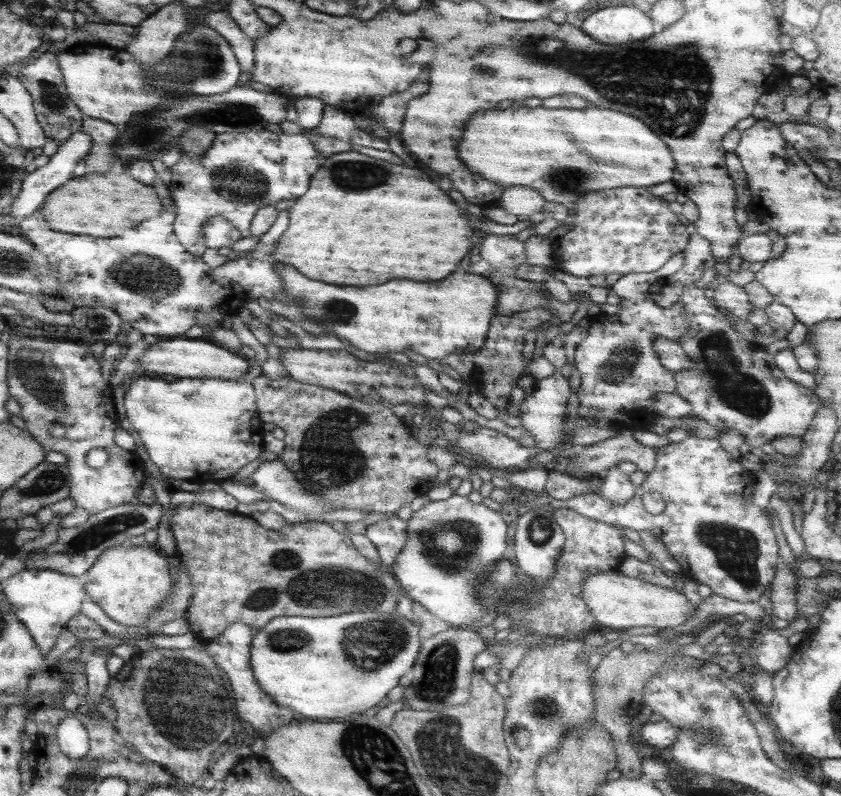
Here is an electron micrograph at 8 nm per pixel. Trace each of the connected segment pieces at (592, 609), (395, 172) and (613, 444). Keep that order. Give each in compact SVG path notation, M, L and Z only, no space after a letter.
M597 572L581 581L581 600L596 622L609 630L620 632L632 626L654 626L671 628L678 624L689 625L689 618L695 613L695 604L686 600L683 592L651 584L636 577L627 577L620 572Z
M345 151L331 154L327 158L322 159L319 170L314 172L311 180L309 180L307 192L303 196L299 196L293 202L293 206L289 208L287 230L280 234L272 257L274 261L293 266L297 272L301 272L303 276L309 276L311 280L323 280L323 282L329 282L329 284L369 286L369 284L383 284L385 280L393 280L393 278L407 278L407 280L425 282L425 280L441 280L441 278L449 276L449 272L453 272L459 266L461 258L469 252L469 248L471 248L471 236L473 236L473 228L467 222L467 218L463 216L463 212L451 202L451 198L445 192L441 192L437 188L437 184L431 182L431 178L425 172L421 172L417 168L395 166L395 164L391 164L391 161L369 158L369 156L365 156L359 152Z
M626 429L612 438L591 444L579 454L563 458L567 461L565 465L573 466L576 474L587 477L602 475L609 468L630 461L637 470L647 474L654 468L656 450L641 446L631 435Z

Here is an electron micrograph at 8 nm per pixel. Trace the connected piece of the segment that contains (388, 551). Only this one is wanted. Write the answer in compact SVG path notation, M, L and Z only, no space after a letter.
M394 516L365 528L363 536L375 547L379 562L387 569L391 568L395 556L405 545L407 523Z

